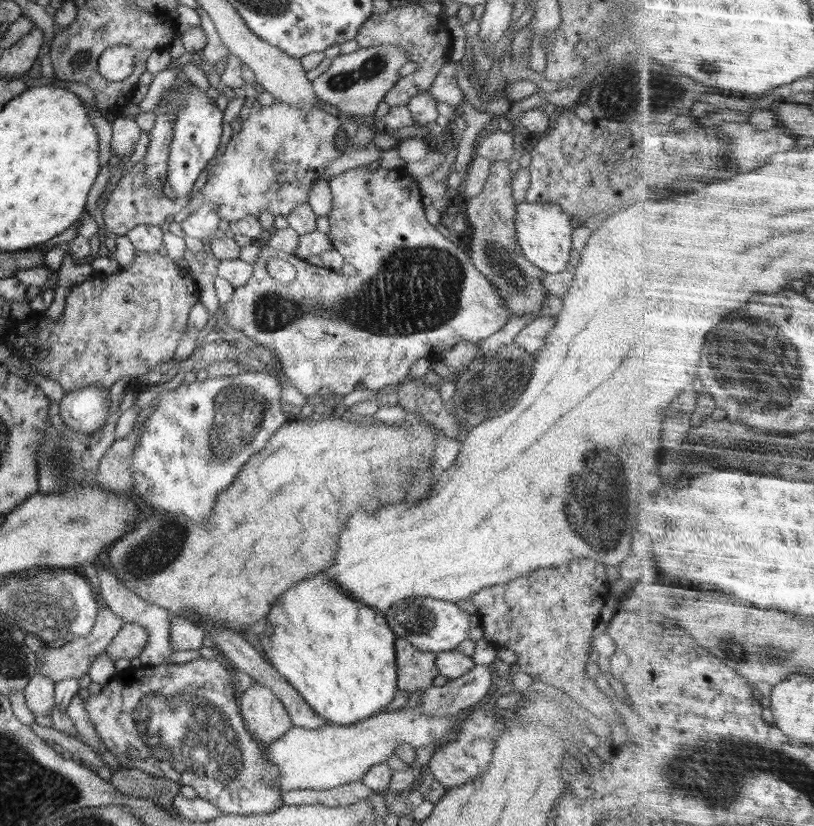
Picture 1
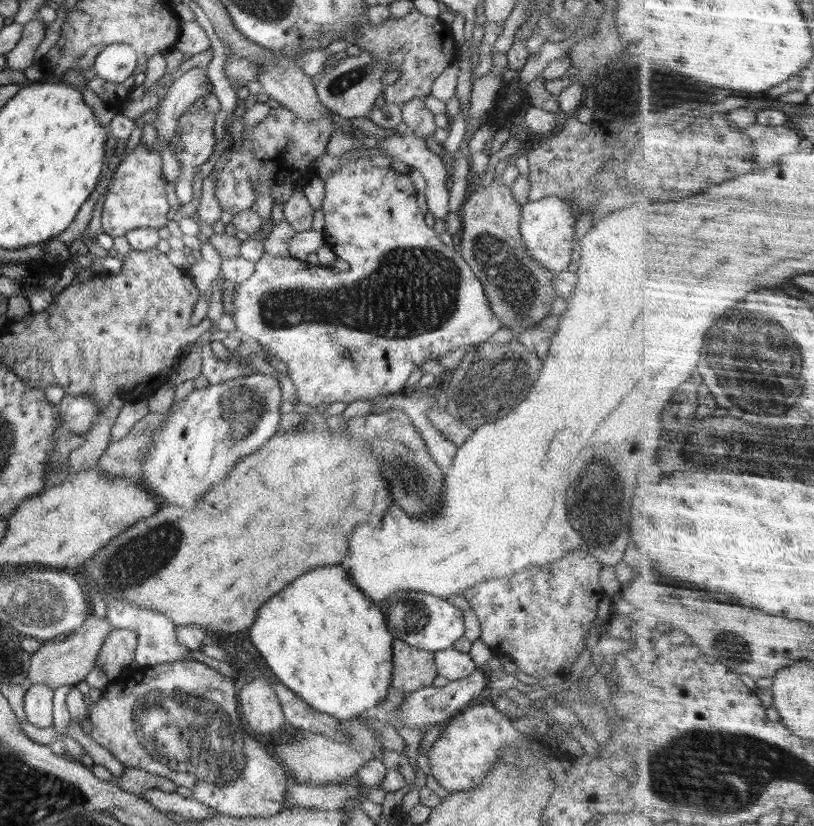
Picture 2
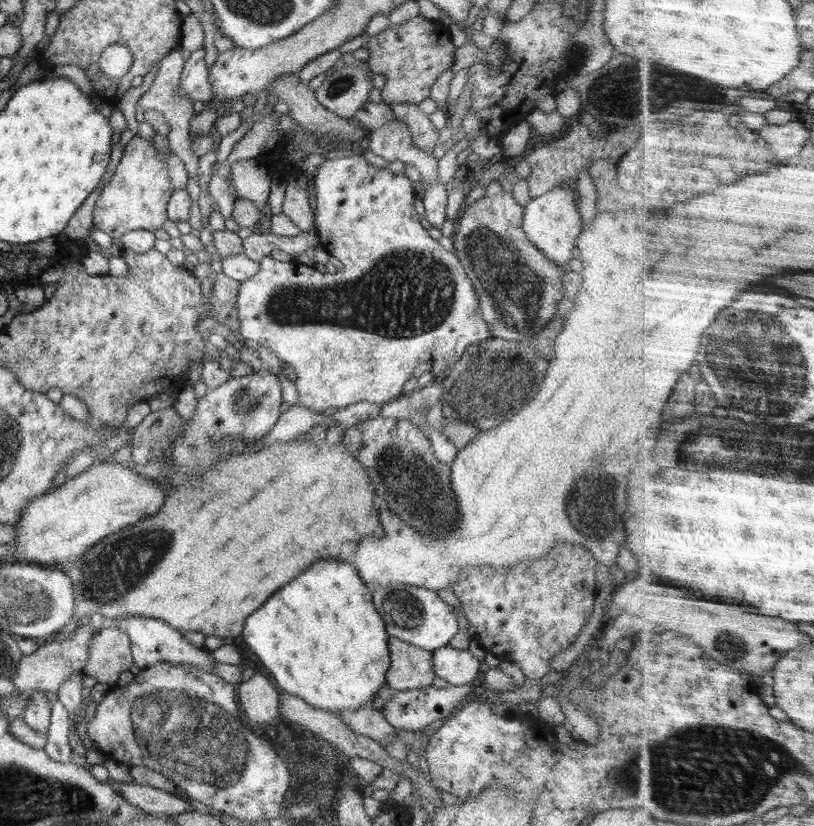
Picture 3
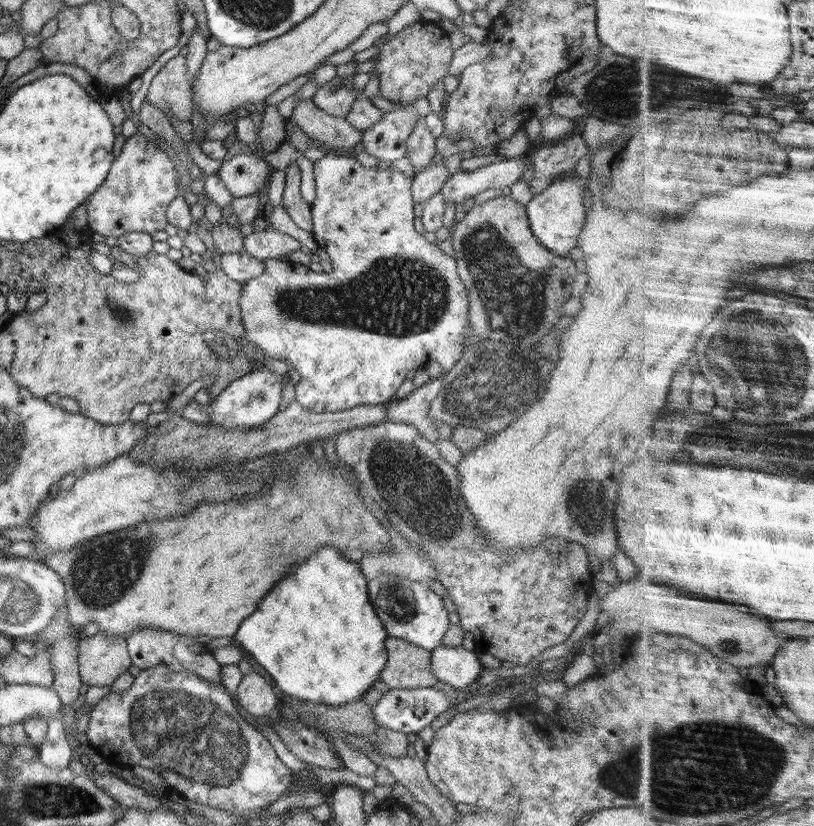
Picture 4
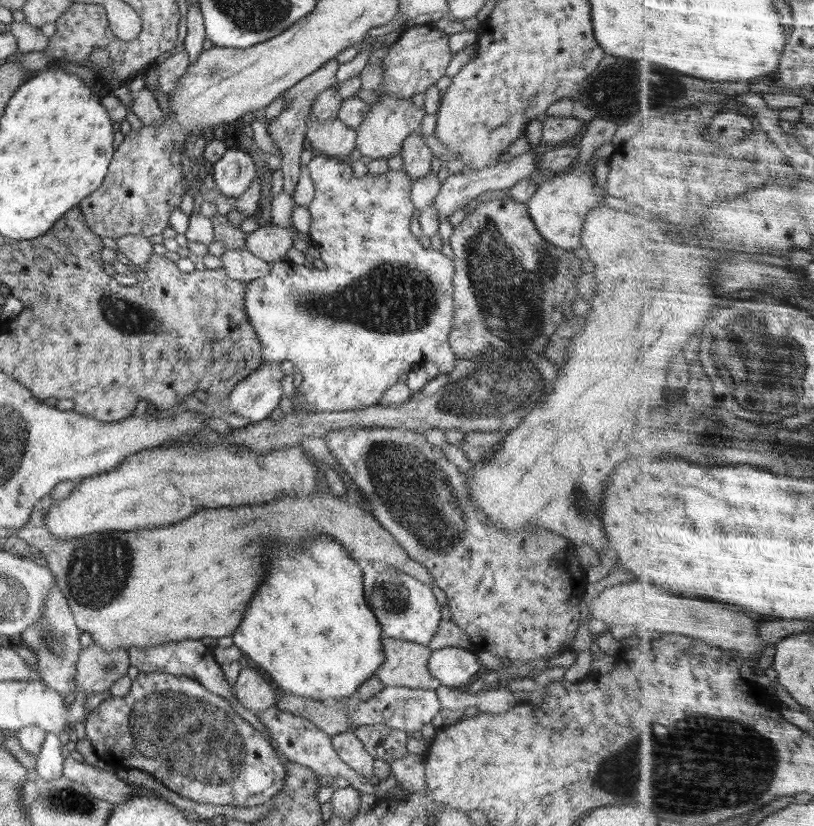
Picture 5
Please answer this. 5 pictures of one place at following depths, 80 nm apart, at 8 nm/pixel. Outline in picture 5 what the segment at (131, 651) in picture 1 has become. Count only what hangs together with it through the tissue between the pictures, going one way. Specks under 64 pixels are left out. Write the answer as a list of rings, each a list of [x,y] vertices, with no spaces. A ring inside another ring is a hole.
[[[95,642],[86,646],[81,649],[77,660],[75,691],[63,697],[64,704],[73,705],[78,695],[109,692],[110,686],[127,674],[130,666],[126,648],[104,650]]]

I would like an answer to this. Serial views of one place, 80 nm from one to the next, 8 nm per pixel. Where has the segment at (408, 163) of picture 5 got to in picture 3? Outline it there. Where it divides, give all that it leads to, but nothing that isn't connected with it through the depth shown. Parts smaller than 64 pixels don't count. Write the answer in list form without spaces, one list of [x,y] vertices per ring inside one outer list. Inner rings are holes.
[[[393,104],[390,108],[397,118],[404,119],[408,125],[413,145],[424,152],[433,152],[438,143],[439,130],[432,125],[429,114],[422,112],[417,104]]]

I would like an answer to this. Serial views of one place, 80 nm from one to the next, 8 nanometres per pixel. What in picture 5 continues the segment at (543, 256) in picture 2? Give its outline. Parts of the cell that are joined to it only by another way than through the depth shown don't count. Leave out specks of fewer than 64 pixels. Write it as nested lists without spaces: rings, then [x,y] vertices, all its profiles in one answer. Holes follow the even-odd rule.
[[[585,163],[576,166],[572,172],[554,174],[544,184],[538,185],[537,191],[525,205],[534,228],[542,238],[559,249],[573,251],[581,246],[580,234],[584,221],[589,212],[604,200],[603,194],[603,188],[598,185],[593,172]]]

